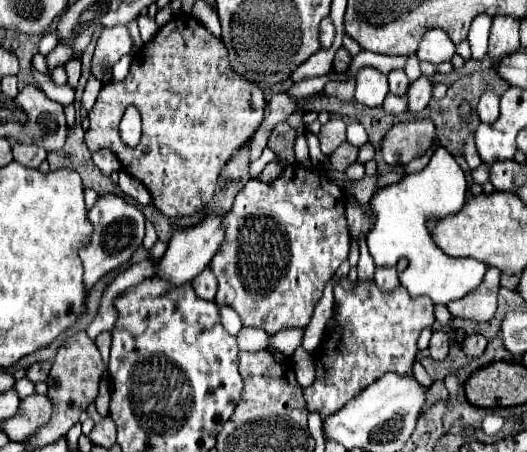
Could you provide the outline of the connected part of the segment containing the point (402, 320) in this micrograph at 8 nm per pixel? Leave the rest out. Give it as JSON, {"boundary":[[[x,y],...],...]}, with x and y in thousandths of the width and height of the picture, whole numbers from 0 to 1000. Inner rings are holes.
{"boundary":[[[676,626],[672,644],[653,644],[645,631],[634,635],[638,679],[641,679],[641,728],[615,750],[603,777],[592,785],[600,803],[600,838],[588,856],[577,861],[581,869],[581,900],[588,909],[603,909],[611,927],[626,914],[638,914],[657,896],[679,865],[710,847],[729,825],[759,825],[782,830],[782,799],[789,794],[789,754],[801,728],[816,728],[827,710],[824,701],[824,670],[808,657],[782,662],[770,639],[759,631],[748,648],[725,648],[710,626]]]}

